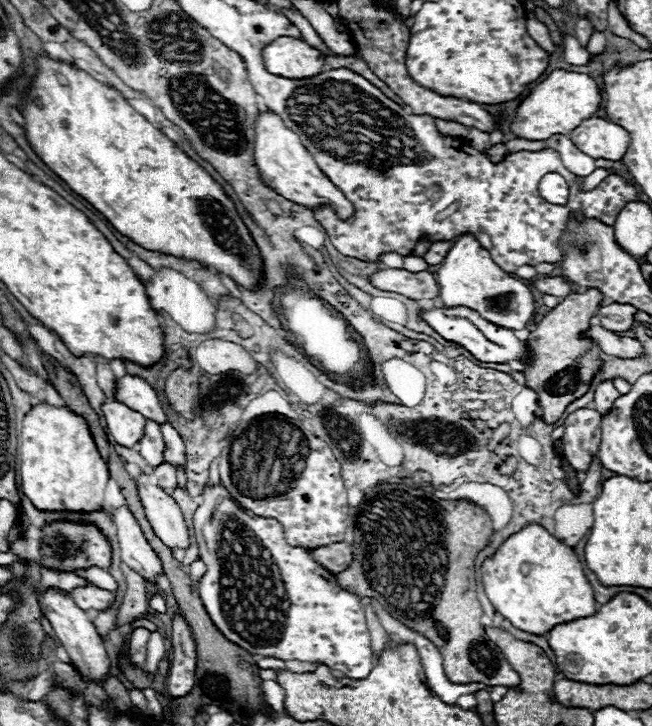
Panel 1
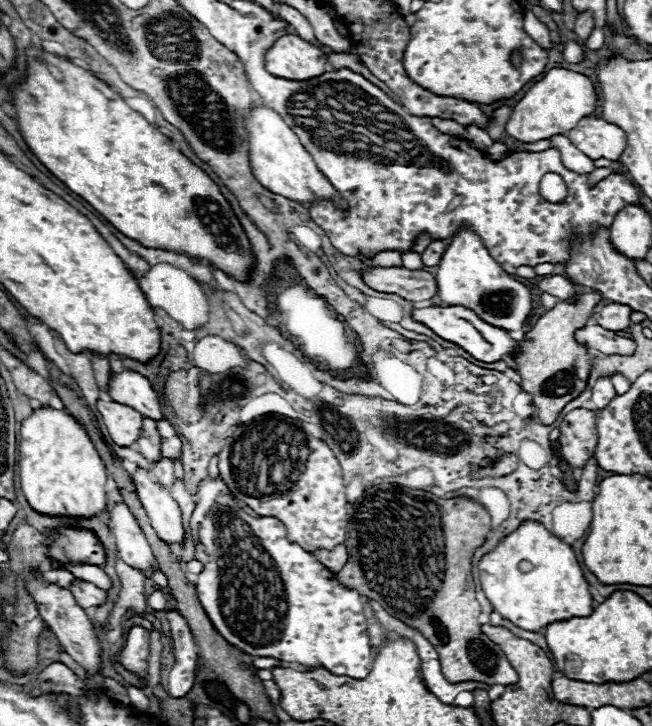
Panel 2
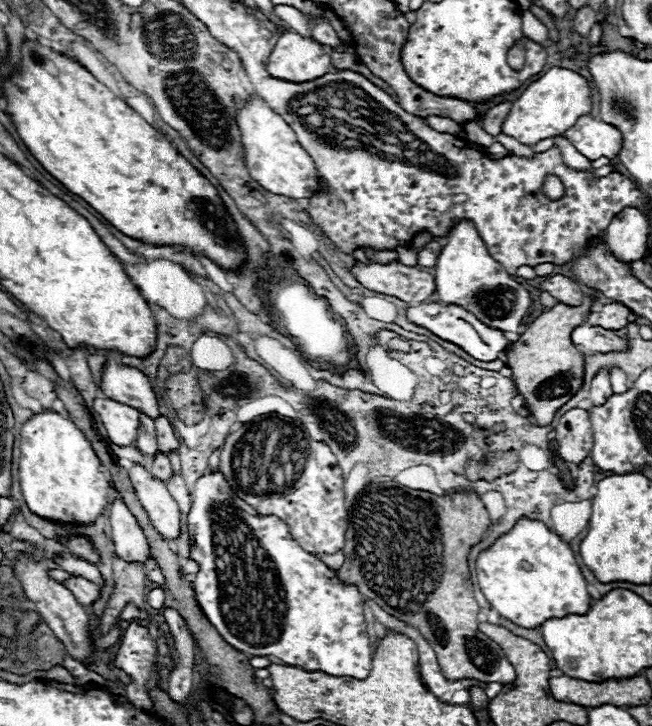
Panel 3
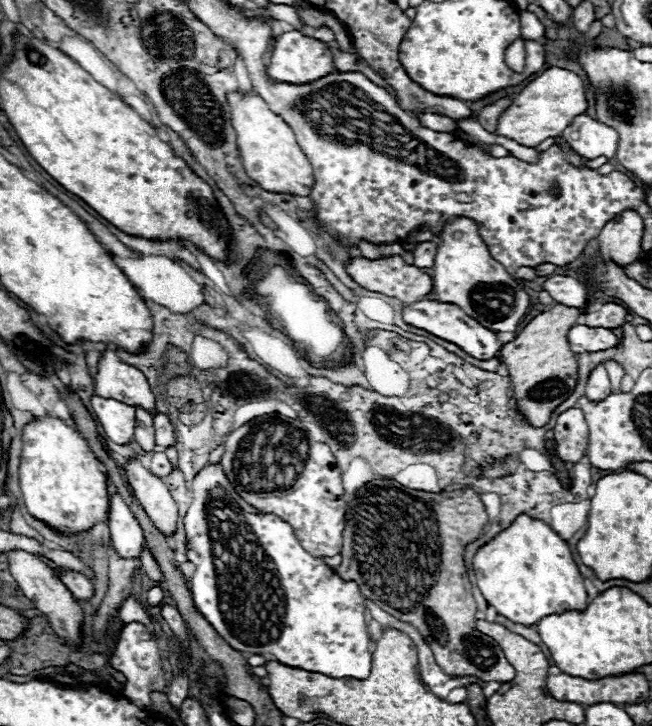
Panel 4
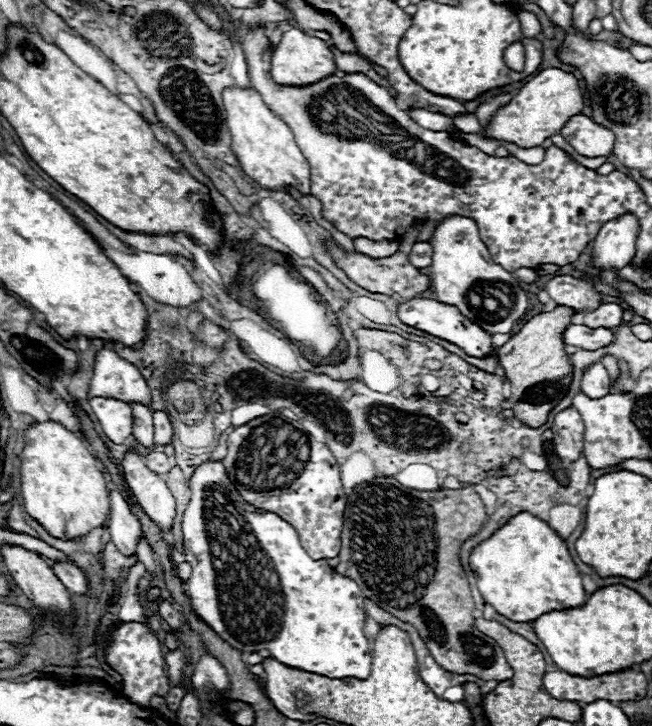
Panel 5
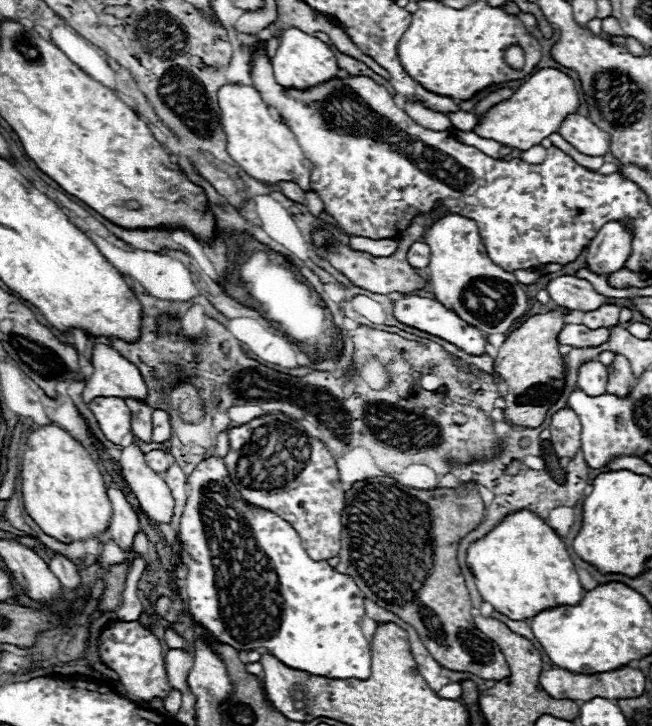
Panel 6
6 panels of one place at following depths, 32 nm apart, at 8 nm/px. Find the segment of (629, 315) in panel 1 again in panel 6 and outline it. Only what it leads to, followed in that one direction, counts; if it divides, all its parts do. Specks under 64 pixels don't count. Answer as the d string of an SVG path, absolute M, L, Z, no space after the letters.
M604 304L596 310L590 310L590 312L584 312L584 318L582 318L582 324L588 326L590 330L596 330L596 328L612 328L618 324L618 316L620 316L620 308L614 306L614 304Z

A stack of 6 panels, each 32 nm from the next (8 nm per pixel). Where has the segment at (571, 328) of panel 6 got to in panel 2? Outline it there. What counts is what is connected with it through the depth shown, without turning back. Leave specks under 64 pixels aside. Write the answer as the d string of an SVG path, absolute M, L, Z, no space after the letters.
M586 322L584 328L576 330L576 342L584 344L588 352L602 352L602 354L632 354L634 342L630 338L622 338L612 330L604 330L594 322Z

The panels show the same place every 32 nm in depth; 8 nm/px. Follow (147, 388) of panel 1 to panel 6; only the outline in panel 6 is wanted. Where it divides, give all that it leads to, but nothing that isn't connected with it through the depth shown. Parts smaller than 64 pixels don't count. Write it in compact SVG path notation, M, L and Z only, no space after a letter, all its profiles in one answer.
M94 344L92 366L94 374L82 392L82 400L86 404L96 396L116 396L116 398L130 396L146 400L146 384L138 368L124 356L120 356L114 348Z

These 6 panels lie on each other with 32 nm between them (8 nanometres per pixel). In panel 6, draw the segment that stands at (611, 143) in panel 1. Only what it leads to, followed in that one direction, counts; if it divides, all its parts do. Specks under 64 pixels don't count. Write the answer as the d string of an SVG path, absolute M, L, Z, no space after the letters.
M568 114L562 120L558 134L586 156L602 156L610 148L608 134L600 132L588 118L580 114Z

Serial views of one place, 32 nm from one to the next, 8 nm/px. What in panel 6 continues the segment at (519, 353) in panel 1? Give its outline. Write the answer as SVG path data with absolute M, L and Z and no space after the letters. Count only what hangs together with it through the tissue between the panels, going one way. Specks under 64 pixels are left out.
M402 294L400 298L394 298L394 312L392 314L398 322L402 322L406 326L412 326L412 328L418 328L422 332L428 332L432 336L438 336L442 340L448 340L448 342L456 344L458 348L462 348L468 354L482 354L484 352L486 336L480 330L468 326L464 320L460 320L454 312L446 310L436 300L422 298L422 296L416 296L416 294Z

